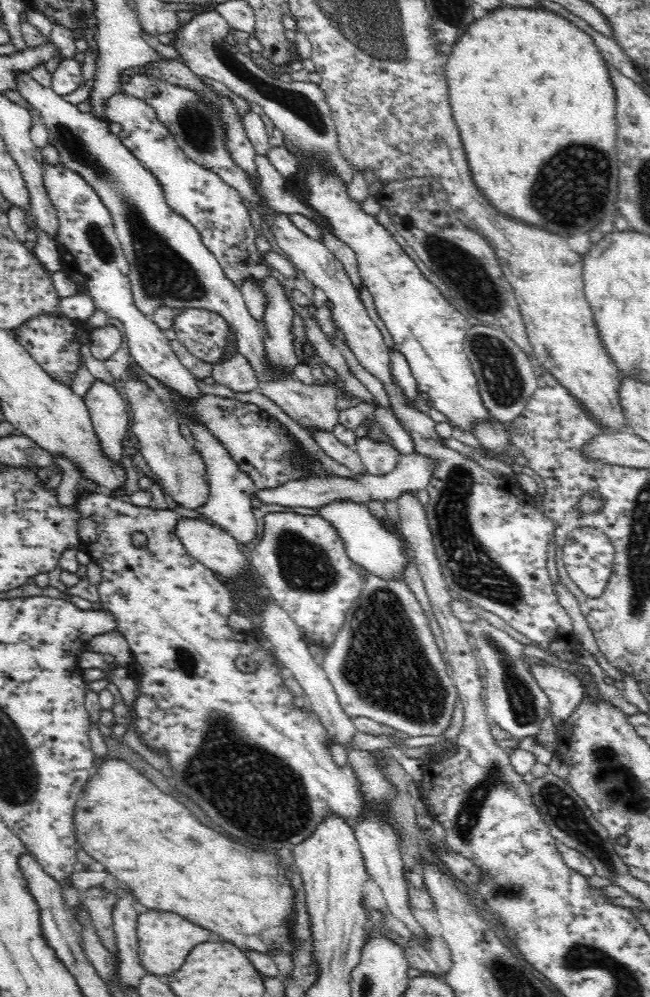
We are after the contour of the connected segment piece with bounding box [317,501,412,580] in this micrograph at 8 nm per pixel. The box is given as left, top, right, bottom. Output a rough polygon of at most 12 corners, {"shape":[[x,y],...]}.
{"shape":[[337,501],[317,514],[349,558],[403,580],[407,542],[367,504]]}

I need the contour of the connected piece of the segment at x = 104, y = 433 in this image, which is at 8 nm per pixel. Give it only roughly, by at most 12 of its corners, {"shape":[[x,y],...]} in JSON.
{"shape":[[94,379],[83,401],[103,453],[124,469],[129,404]]}

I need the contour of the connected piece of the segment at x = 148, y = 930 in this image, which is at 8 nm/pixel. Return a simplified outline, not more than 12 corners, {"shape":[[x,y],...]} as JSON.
{"shape":[[137,916],[145,971],[163,979],[198,942],[218,939],[182,916]]}

